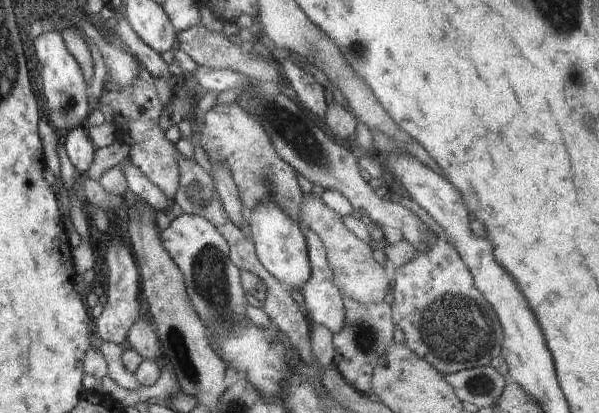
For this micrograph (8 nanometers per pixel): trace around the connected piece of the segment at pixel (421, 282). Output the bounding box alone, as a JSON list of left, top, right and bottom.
[391,237,503,375]

